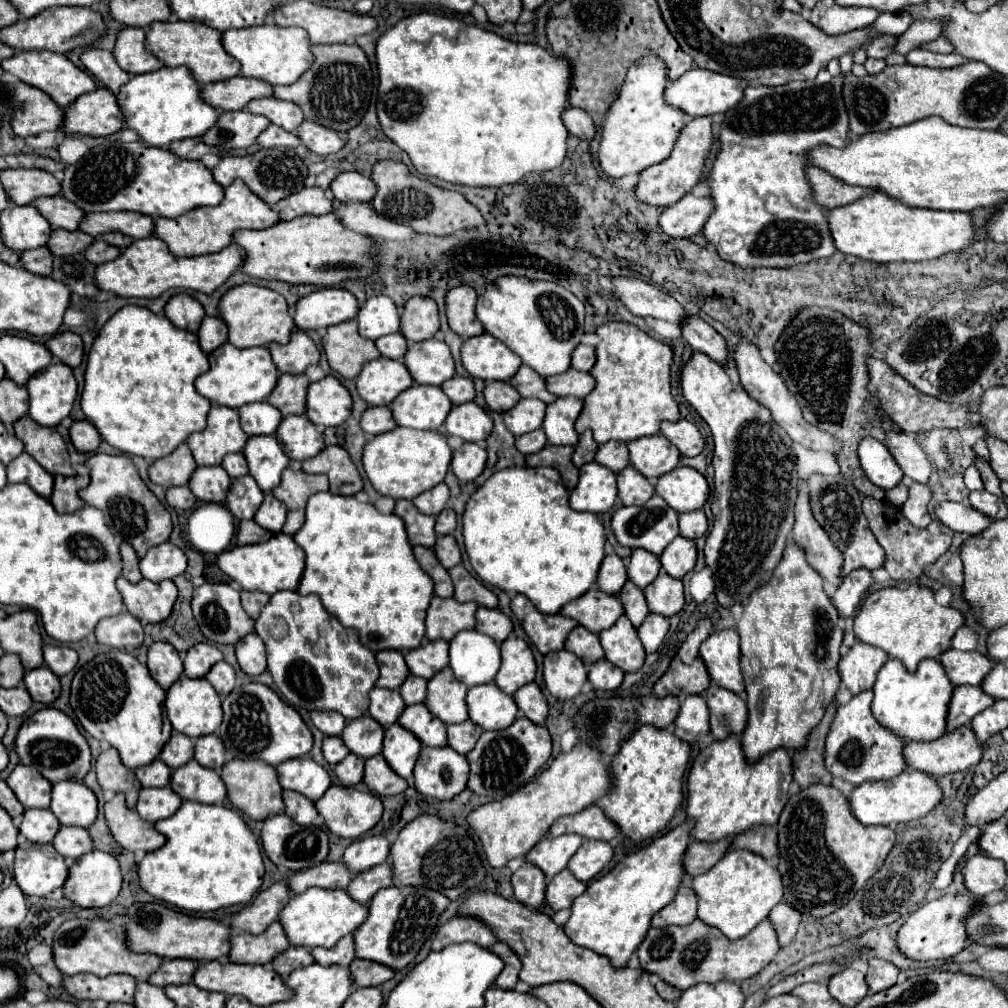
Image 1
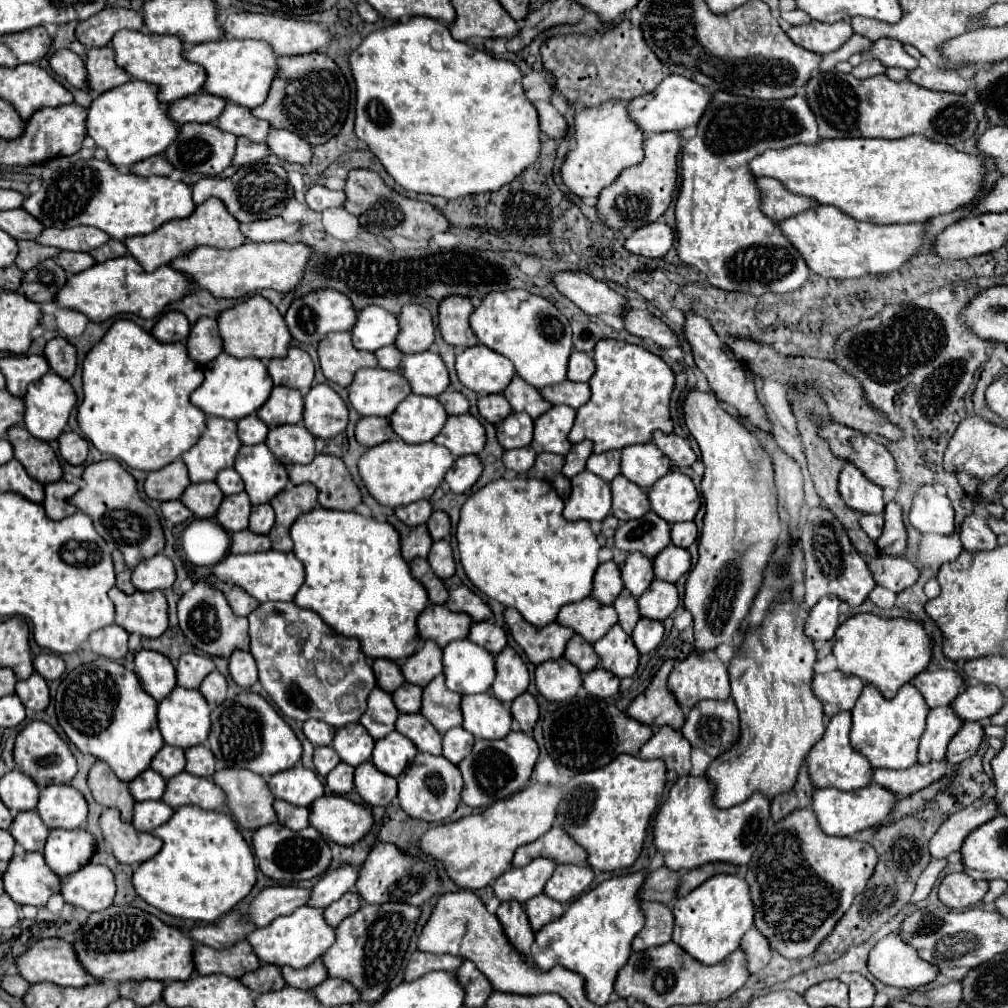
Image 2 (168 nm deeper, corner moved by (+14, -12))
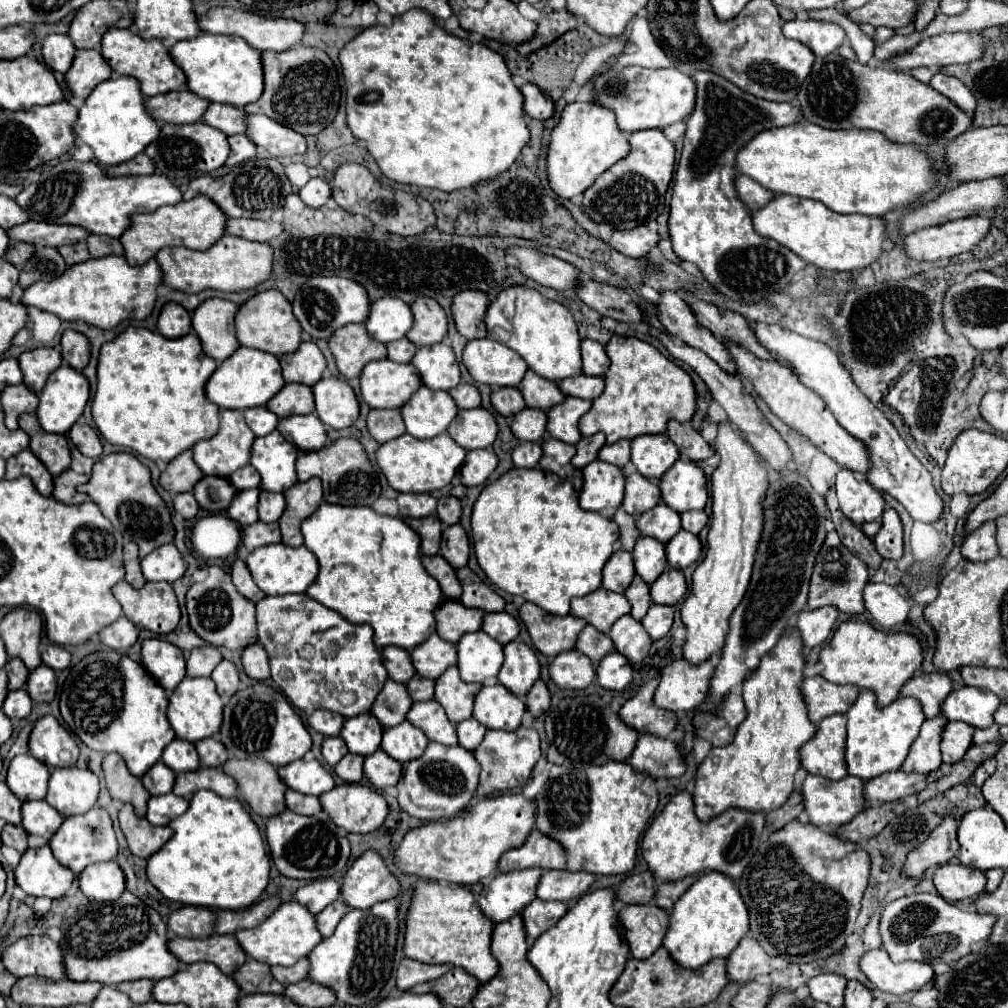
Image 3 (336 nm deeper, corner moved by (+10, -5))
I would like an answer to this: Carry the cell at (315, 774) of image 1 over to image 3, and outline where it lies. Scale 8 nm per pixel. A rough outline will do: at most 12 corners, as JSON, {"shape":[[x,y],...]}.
{"shape":[[316,759],[278,767],[290,789],[322,795],[334,777]]}

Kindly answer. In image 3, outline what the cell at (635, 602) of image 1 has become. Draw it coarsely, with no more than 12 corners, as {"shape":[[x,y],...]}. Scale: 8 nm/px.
{"shape":[[638,575],[624,593],[638,621],[648,613],[650,585]]}

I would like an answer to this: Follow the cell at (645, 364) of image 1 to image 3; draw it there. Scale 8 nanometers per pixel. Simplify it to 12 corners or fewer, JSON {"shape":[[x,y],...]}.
{"shape":[[612,337],[606,389],[580,433],[606,443],[690,421],[690,375],[636,337]]}

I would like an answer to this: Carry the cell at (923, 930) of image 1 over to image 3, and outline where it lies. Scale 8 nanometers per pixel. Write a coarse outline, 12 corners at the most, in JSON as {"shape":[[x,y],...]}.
{"shape":[[868,951],[860,969],[880,991],[918,991],[934,979],[930,965],[892,963]]}

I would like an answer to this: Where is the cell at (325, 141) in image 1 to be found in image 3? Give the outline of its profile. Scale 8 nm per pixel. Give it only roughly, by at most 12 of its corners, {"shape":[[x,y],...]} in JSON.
{"shape":[[266,115],[246,117],[246,135],[270,157],[306,151],[306,139]]}

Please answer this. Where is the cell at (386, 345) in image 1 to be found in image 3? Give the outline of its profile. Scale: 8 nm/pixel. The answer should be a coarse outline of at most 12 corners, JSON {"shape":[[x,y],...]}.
{"shape":[[408,339],[392,341],[388,359],[396,363],[410,363],[416,345]]}

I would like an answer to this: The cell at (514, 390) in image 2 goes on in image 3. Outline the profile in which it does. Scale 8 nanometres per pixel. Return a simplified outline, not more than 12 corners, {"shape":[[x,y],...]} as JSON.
{"shape":[[530,369],[518,389],[526,407],[548,411],[566,399],[558,383]]}

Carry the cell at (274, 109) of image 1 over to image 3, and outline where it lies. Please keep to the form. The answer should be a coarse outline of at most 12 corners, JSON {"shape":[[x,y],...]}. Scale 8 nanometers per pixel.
{"shape":[[210,103],[202,121],[226,135],[244,133],[246,113]]}

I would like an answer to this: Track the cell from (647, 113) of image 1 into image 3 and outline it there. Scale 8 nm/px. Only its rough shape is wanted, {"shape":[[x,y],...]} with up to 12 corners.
{"shape":[[570,103],[550,131],[546,173],[562,199],[582,195],[626,157],[610,109]]}

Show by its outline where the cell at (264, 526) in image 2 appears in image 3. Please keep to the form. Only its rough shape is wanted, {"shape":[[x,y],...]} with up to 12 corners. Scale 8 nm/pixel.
{"shape":[[260,491],[258,513],[264,523],[274,523],[286,509],[282,493]]}

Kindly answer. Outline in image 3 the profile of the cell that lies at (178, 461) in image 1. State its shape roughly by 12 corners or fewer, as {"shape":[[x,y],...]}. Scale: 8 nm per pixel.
{"shape":[[184,451],[160,475],[168,493],[192,491],[204,477]]}

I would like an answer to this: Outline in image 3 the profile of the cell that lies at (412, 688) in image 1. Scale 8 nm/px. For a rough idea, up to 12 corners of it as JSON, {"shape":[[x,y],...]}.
{"shape":[[414,675],[408,683],[412,701],[434,697],[434,679]]}

